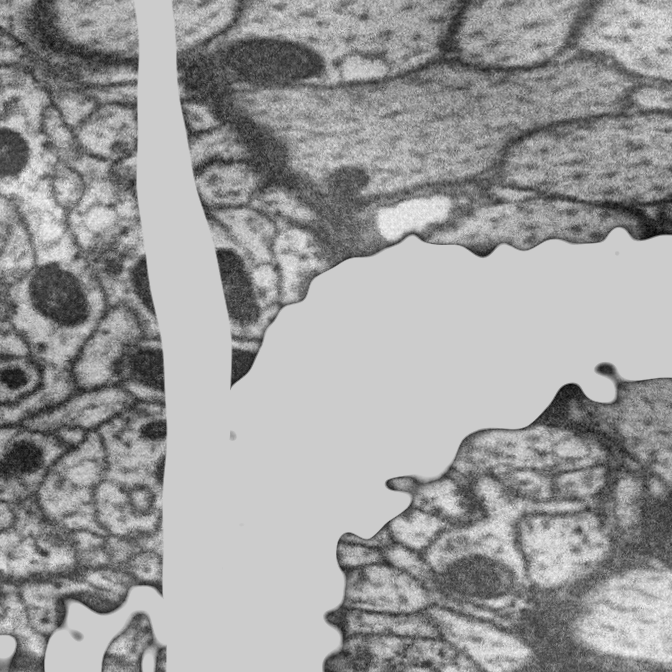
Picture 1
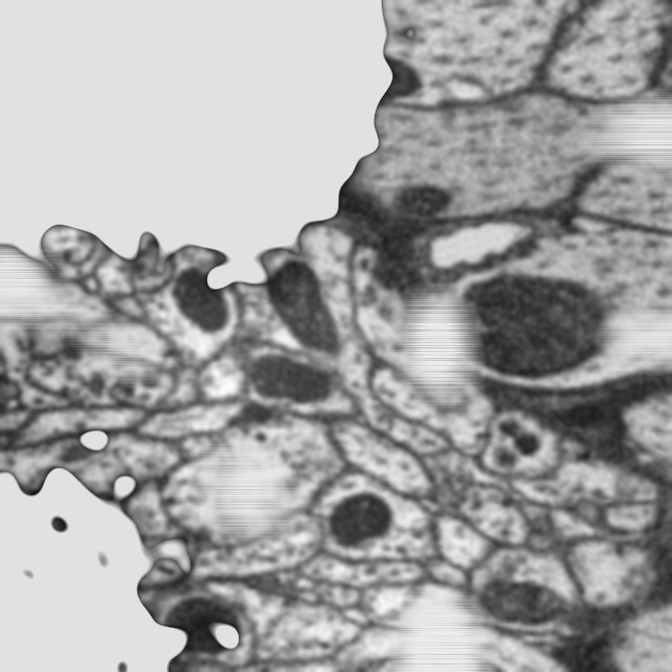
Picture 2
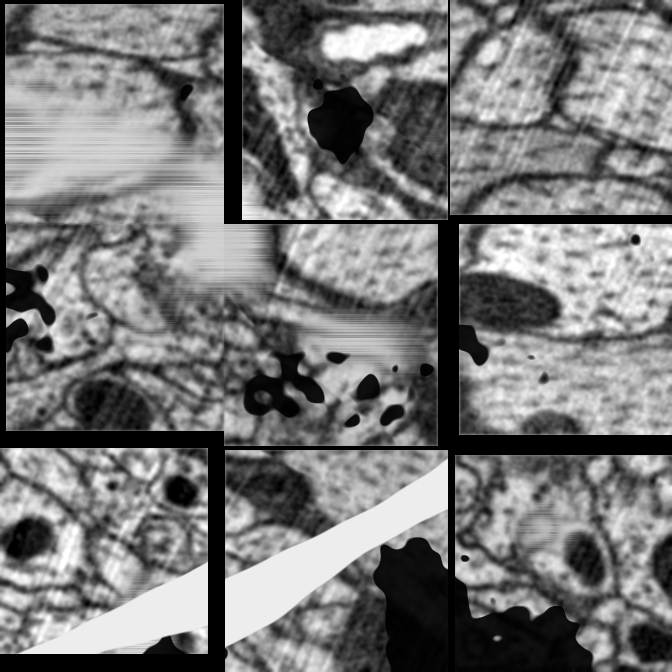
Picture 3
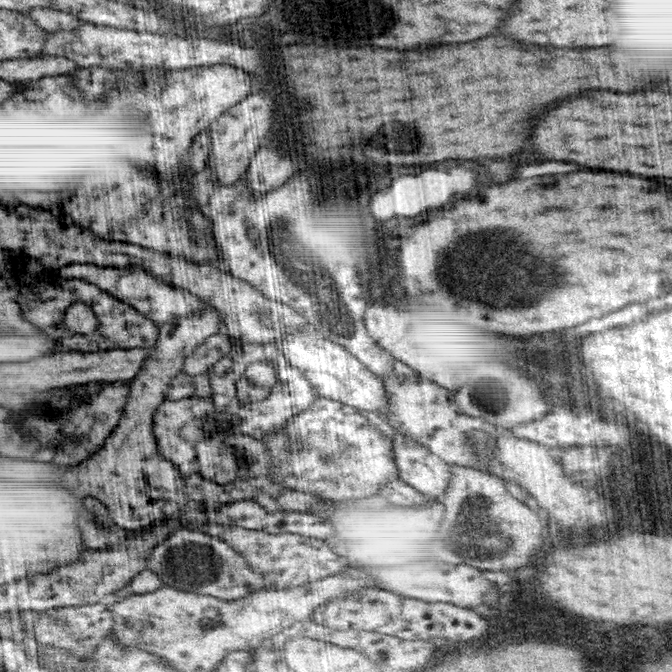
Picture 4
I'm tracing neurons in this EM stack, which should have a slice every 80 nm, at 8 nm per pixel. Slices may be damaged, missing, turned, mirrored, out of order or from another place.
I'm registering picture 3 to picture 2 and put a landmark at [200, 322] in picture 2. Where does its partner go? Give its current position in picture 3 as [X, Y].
[580, 582]

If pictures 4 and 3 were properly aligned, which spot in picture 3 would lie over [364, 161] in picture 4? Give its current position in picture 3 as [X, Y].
[292, 5]

